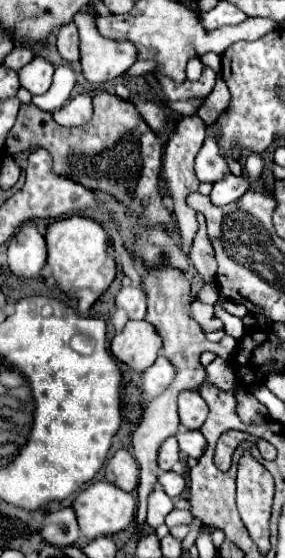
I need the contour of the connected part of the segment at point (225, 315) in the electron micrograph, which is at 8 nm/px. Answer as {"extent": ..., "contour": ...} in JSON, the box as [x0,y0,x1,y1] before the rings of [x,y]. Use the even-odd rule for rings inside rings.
{"extent":[214,289,246,341],"contour":[[[218,289],[218,301],[216,301],[216,305],[214,305],[214,309],[216,309],[216,317],[220,317],[220,319],[224,321],[224,329],[226,329],[226,333],[232,335],[232,337],[238,341],[240,337],[244,337],[246,327],[244,327],[242,319],[230,315],[230,313],[224,309],[224,303],[226,303],[226,301],[228,301],[228,299],[226,299],[226,297],[222,295],[222,291]]]}

